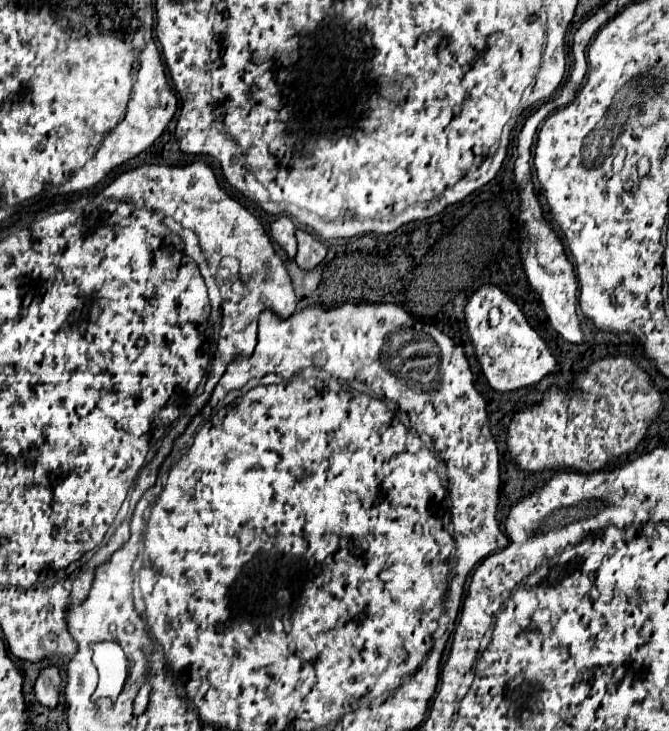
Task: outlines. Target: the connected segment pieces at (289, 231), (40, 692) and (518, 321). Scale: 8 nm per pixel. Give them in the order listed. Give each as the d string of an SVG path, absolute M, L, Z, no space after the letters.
M279 217L275 219L275 223L271 225L271 237L277 241L277 245L281 249L285 249L285 253L293 259L297 253L297 241L295 241L295 225L289 217Z
M55 667L43 669L37 683L35 683L37 701L47 709L55 709L59 705L59 691L61 691L59 671Z
M497 285L479 287L465 305L467 329L479 359L479 365L495 391L517 391L537 385L545 375L559 373L561 367L549 353L545 341L529 327L521 309Z

